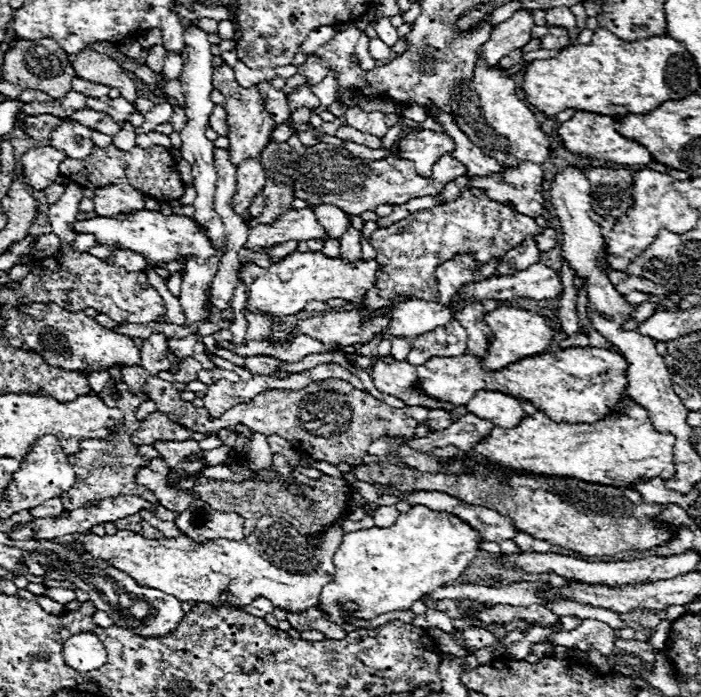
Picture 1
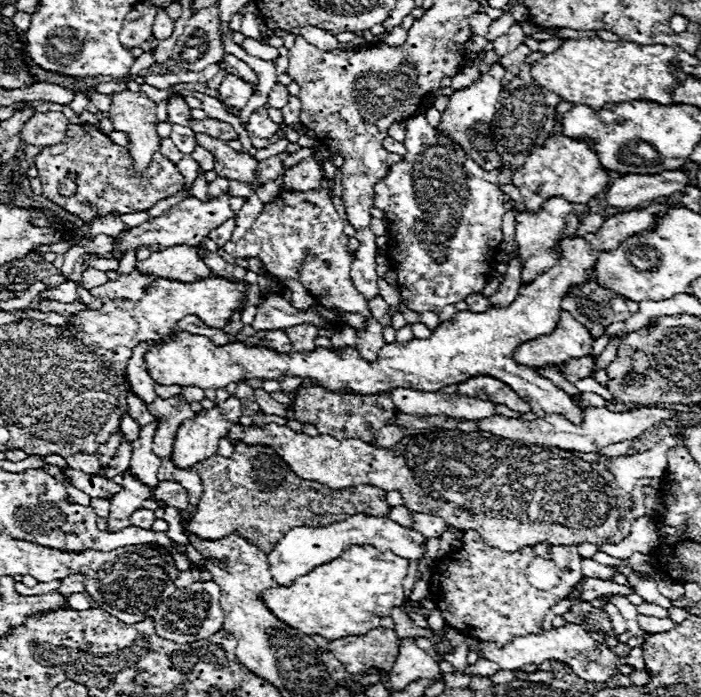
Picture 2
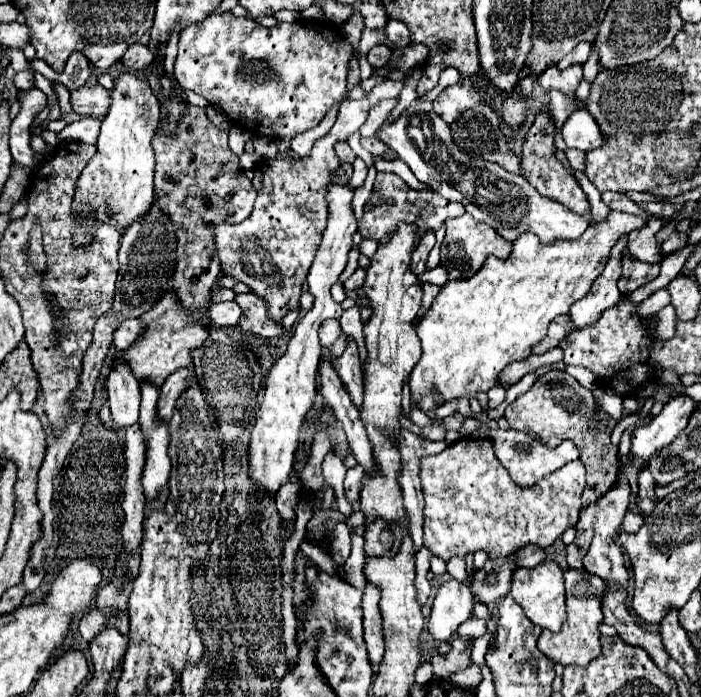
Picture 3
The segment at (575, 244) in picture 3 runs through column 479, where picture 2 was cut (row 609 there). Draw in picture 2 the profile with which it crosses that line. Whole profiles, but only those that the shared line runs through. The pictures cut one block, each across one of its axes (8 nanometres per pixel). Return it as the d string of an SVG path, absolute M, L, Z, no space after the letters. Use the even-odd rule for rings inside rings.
M352 546L346 552L342 552L338 558L296 578L290 586L270 588L270 592L264 592L262 598L268 604L268 608L288 626L298 628L304 634L320 634L328 640L338 640L346 636L360 636L366 634L370 628L378 628L380 620L390 616L391 610L402 604L404 600L402 580L406 578L406 574L408 574L406 558L400 558L392 552L380 552L372 546Z

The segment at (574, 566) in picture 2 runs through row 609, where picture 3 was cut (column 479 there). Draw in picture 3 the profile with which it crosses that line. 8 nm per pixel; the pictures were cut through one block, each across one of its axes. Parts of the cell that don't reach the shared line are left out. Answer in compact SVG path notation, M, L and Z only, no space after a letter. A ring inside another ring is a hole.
M464 436L460 440L456 440L454 444L450 444L444 452L440 454L434 454L434 456L426 456L422 458L420 462L420 480L422 480L422 492L424 492L424 500L426 500L426 506L424 506L424 544L434 552L434 556L442 558L442 560L450 560L454 556L458 558L466 558L468 554L474 554L476 550L486 550L490 558L498 558L498 556L506 556L514 550L520 550L528 544L538 544L542 548L548 548L550 544L554 544L560 534L568 528L568 526L574 526L576 520L578 520L578 510L582 506L582 490L584 490L584 466L580 460L576 462L568 462L566 466L562 466L562 470L554 470L554 474L546 474L546 478L542 478L542 482L538 482L538 486L530 486L530 488L518 488L518 484L514 484L514 480L510 478L510 472L502 466L502 462L498 462L496 454L494 454L494 442L490 442L490 438L474 438L474 436Z

